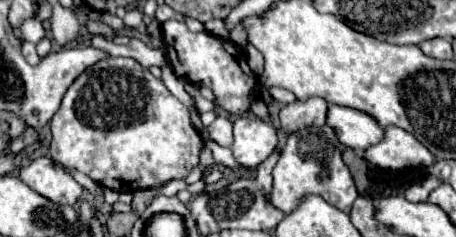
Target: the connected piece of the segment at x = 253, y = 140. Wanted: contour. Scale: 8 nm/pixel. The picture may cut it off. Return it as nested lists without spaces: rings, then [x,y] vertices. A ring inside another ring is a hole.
[[[242,115],[234,121],[232,153],[244,167],[260,165],[278,145],[276,129],[270,121],[262,121],[254,115]]]

